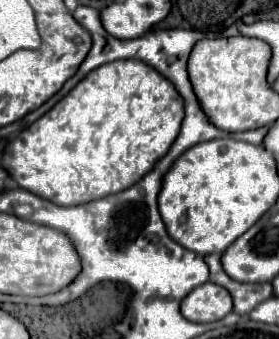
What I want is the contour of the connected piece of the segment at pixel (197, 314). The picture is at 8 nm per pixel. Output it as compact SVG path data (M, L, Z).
M211 281L199 285L181 301L183 317L195 323L219 321L231 311L233 311L233 301L229 291Z

